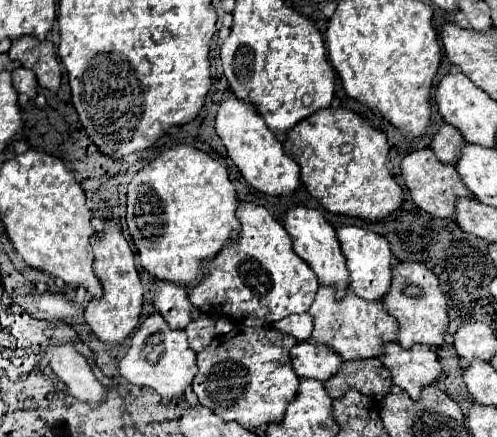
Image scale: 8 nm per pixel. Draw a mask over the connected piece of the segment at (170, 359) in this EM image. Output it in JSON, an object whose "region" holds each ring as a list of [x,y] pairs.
{"region":[[[159,313],[145,317],[135,329],[127,355],[119,361],[119,373],[133,385],[145,385],[155,389],[163,397],[179,397],[191,385],[197,363],[195,353],[187,345],[185,329],[171,329]]]}

